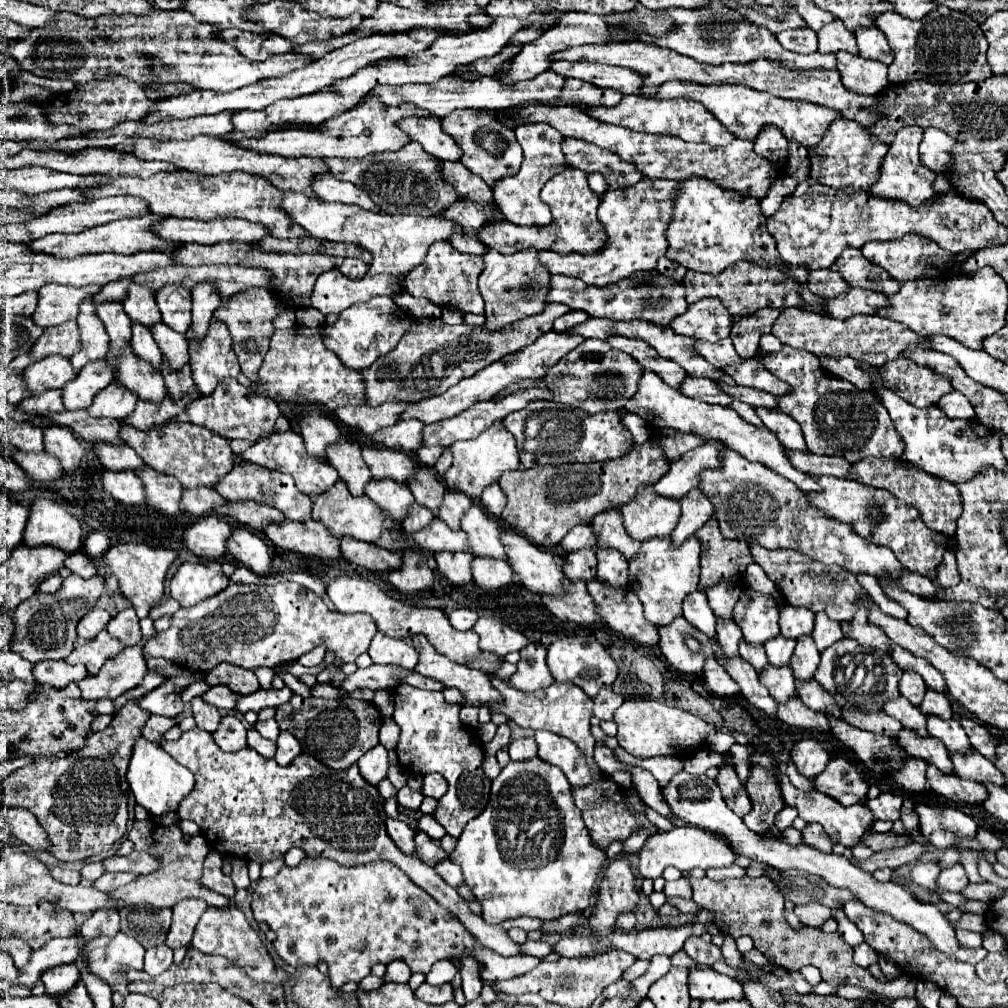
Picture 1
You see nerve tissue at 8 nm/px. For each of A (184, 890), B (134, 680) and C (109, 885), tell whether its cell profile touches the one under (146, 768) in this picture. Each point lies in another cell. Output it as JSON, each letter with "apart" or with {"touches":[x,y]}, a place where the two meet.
{"A":{"touches":[162,815]},"B":"apart","C":"apart"}

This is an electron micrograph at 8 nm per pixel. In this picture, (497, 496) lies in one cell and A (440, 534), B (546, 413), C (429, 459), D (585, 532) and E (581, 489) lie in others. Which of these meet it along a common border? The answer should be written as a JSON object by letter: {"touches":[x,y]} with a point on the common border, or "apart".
{"A":"apart","B":"apart","C":"apart","D":"apart","E":{"touches":[506,498]}}

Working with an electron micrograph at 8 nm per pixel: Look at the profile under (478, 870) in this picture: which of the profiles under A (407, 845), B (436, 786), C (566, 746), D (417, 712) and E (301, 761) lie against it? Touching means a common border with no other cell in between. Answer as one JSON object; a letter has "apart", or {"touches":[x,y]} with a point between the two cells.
{"A":"apart","B":"apart","C":{"touches":[558,767]},"D":{"touches":[480,812]},"E":{"touches":[486,922]}}

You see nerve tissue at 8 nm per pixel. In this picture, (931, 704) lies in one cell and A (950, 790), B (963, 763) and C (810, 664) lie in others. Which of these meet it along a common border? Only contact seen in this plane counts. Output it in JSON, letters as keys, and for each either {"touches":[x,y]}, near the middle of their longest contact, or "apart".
{"A":"apart","B":"apart","C":"apart"}

